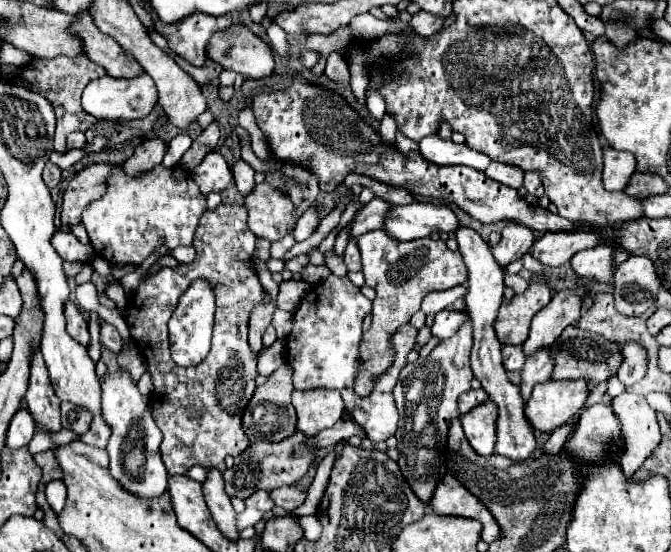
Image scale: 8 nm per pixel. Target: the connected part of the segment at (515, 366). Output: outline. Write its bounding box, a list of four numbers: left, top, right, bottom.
[501,344,525,372]

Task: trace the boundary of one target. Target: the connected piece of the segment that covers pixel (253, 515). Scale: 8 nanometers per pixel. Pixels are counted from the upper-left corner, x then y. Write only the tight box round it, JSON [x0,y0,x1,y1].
[237,492,275,530]

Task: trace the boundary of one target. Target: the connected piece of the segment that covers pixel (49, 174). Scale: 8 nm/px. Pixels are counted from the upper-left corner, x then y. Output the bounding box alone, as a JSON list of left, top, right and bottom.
[43,164,61,188]

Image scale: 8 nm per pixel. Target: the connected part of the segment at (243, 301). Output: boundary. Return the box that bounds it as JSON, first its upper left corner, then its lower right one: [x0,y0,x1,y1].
[125,204,263,474]

